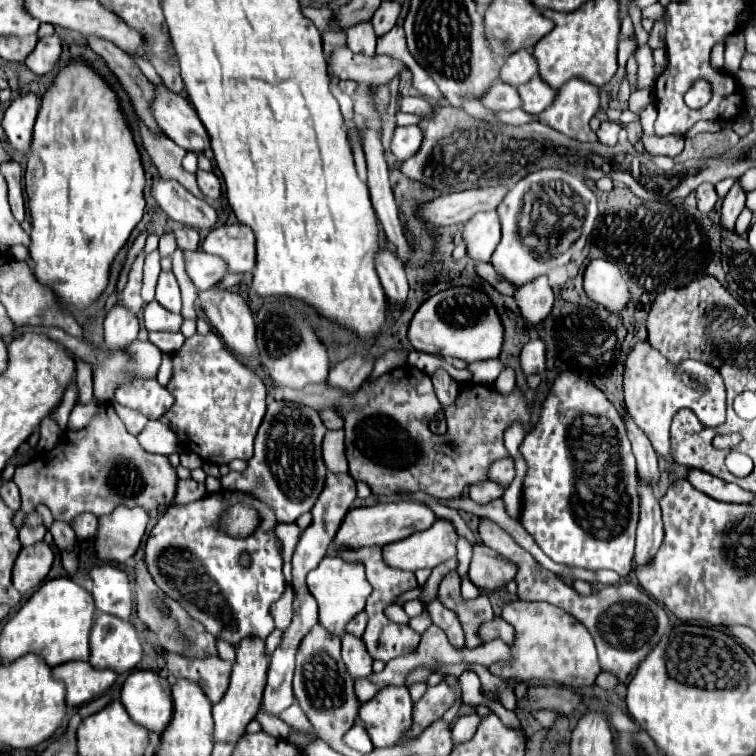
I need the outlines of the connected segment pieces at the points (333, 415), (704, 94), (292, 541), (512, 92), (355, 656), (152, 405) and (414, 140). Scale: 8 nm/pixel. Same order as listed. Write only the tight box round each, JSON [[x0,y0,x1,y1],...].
[[319,410,343,430],[685,80,711,108],[275,524,301,562],[479,80,521,110],[341,632,373,678],[115,378,173,420],[393,126,421,160]]

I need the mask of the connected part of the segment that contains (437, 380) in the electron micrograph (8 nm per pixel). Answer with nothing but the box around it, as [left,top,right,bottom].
[431,370,459,408]

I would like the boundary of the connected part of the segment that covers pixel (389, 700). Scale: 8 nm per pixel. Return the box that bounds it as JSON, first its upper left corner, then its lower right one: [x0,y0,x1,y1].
[359,686,413,748]

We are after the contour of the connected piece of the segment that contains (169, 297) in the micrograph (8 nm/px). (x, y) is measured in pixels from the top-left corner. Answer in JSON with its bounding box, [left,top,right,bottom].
[155,270,181,312]

